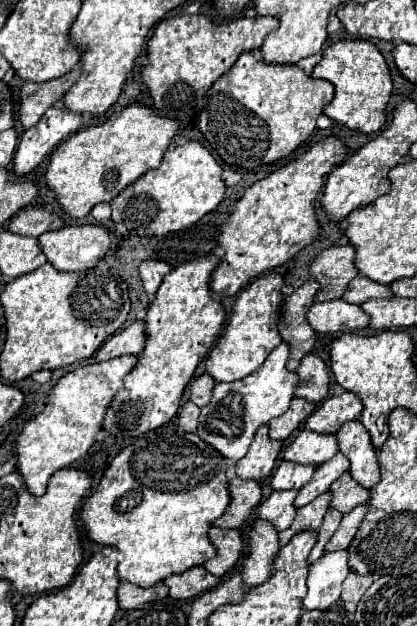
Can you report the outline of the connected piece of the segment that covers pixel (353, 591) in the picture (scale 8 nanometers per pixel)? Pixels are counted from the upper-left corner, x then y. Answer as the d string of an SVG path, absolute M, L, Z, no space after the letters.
M348 574L348 578L344 580L344 586L342 586L342 602L354 602L358 604L362 594L368 590L368 586L372 584L372 576L358 576L358 574Z

